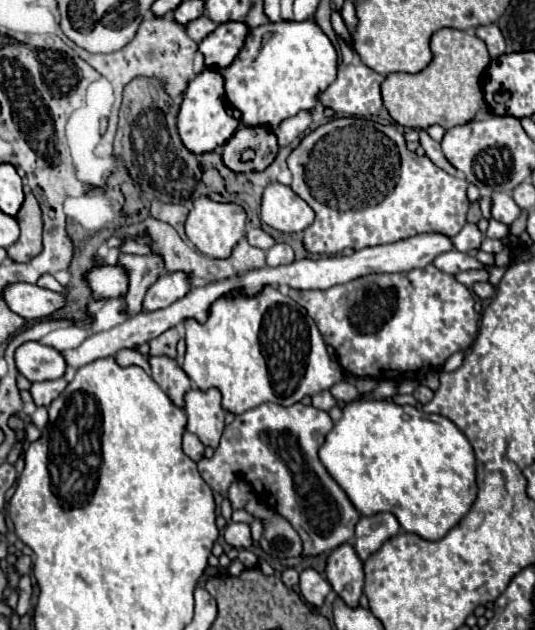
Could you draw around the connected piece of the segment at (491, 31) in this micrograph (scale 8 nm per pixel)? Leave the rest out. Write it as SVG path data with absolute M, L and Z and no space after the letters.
M483 25L475 33L477 33L479 39L485 41L491 59L497 59L499 55L505 53L505 39L503 39L503 35L501 35L497 25Z

